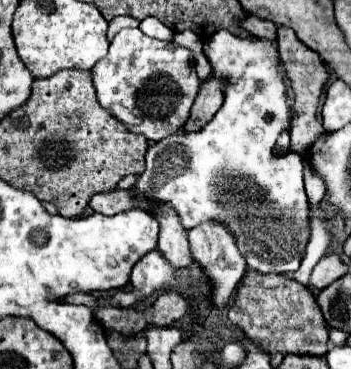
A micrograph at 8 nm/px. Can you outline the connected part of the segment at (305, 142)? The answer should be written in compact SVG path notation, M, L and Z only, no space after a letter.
M278 26L278 52L280 52L280 60L286 70L286 78L290 80L290 86L294 92L294 120L290 126L290 138L292 138L290 148L296 154L304 154L324 134L322 124L316 120L316 108L320 102L322 86L328 80L328 70L324 62L320 60L320 56L314 50L310 50L306 44L302 44L296 38L294 30L284 28L284 26Z

